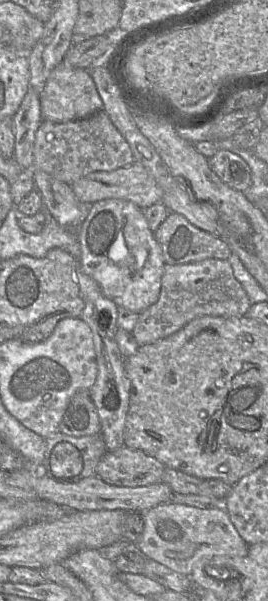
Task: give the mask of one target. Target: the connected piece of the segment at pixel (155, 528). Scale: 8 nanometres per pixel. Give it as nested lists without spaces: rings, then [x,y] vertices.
[[[166,502],[143,513],[144,529],[137,547],[169,569],[190,576],[194,564],[207,556],[245,557],[249,544],[240,536],[222,505],[198,508]]]

